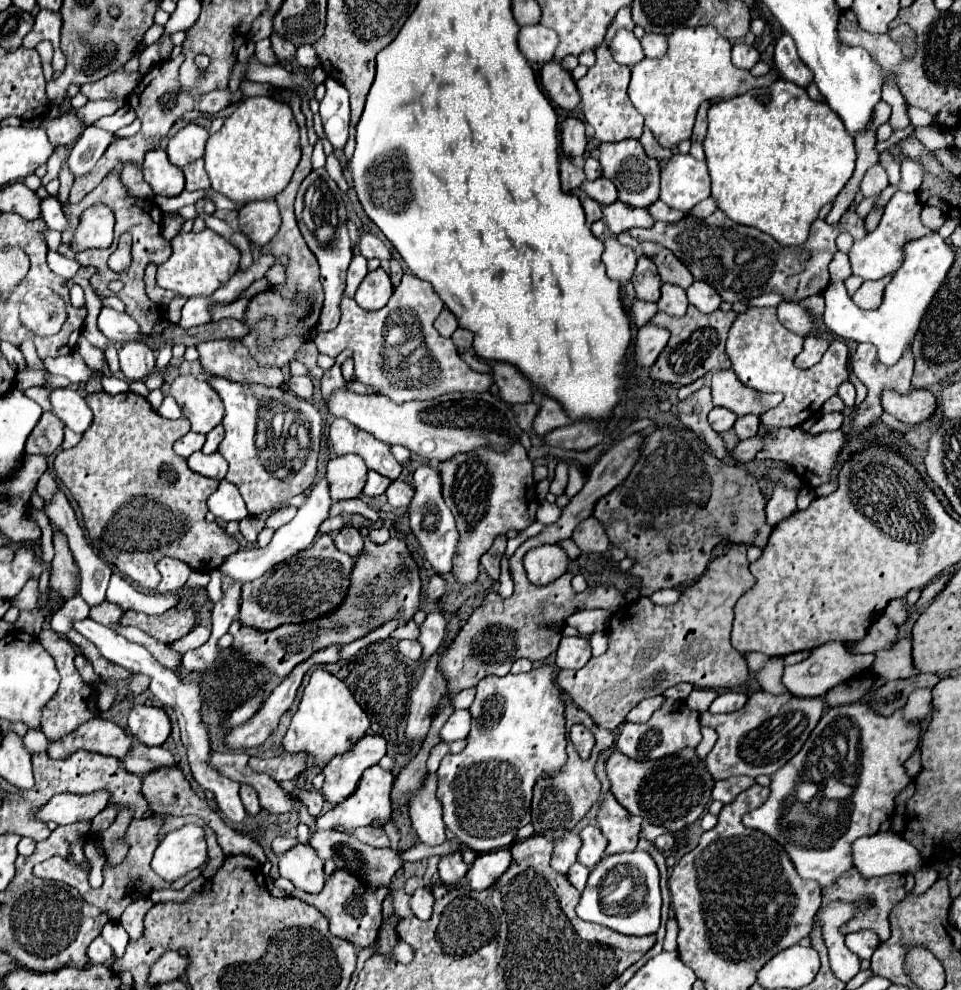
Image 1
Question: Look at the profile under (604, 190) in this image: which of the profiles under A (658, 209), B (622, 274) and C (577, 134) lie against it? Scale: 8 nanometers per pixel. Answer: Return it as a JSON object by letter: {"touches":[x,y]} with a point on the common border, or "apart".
{"A":"apart","B":"apart","C":"apart"}

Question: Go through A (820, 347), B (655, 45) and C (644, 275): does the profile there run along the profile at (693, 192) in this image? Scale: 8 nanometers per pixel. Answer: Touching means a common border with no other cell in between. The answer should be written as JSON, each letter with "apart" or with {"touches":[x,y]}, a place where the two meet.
{"A":"apart","B":"apart","C":"apart"}

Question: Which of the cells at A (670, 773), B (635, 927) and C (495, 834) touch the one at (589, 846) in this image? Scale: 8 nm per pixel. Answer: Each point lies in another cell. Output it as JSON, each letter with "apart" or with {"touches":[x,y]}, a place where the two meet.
{"A":"apart","B":{"touches":[599,862]},"C":"apart"}

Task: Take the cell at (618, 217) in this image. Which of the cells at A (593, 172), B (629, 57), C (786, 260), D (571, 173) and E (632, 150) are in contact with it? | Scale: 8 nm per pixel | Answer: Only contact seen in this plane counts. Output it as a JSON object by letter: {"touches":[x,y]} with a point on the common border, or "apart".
{"A":"apart","B":"apart","C":{"touches":[641,227]},"D":"apart","E":{"touches":[631,205]}}

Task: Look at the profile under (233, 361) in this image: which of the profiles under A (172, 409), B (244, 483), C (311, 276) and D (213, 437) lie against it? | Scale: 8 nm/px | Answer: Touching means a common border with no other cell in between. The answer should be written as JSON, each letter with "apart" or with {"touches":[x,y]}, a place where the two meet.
{"A":"apart","B":{"touches":[241,383]},"C":{"touches":[255,359]},"D":"apart"}

